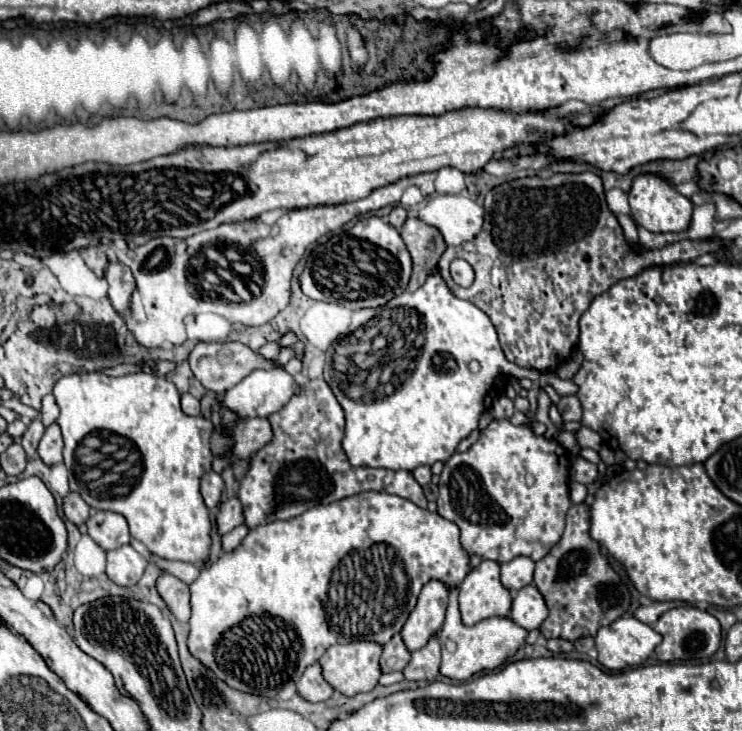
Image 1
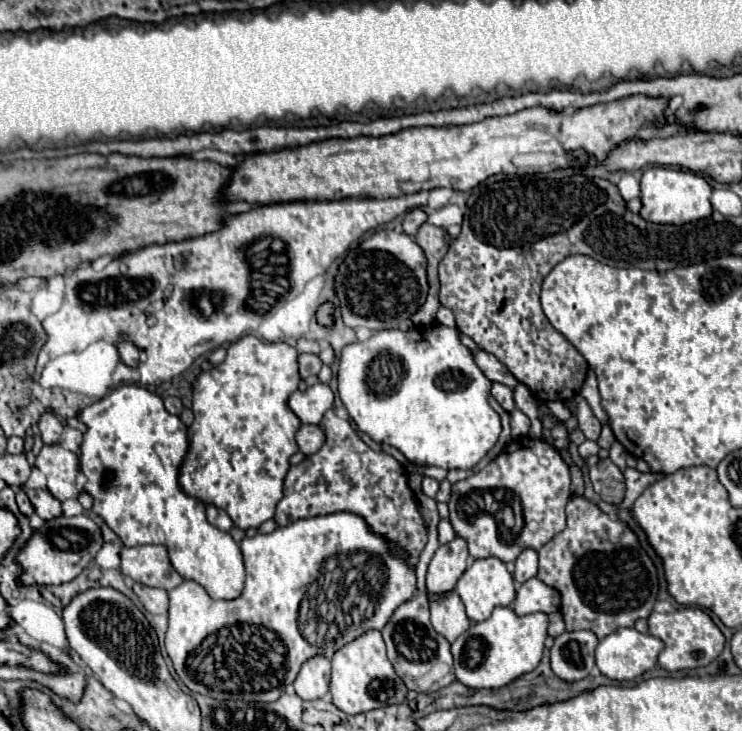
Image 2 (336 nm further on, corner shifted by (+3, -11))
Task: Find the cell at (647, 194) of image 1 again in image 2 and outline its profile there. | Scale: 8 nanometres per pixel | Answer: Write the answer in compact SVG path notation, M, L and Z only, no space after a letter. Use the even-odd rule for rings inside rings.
M652 167L642 173L640 215L650 223L692 223L694 219L706 219L706 215L712 215L710 193L712 187L698 173L674 167Z

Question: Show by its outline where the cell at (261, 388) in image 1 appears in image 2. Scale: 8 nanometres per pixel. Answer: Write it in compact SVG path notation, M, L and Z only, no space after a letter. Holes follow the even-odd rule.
M316 383L312 387L306 387L304 391L296 389L288 399L290 411L298 415L302 423L312 423L312 425L320 423L324 411L330 409L332 403L334 403L334 395L330 387L324 383Z

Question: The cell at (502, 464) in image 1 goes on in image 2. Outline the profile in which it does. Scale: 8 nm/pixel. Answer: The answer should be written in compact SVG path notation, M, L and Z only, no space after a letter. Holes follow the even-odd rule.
M532 437L514 439L484 469L472 473L470 477L456 481L452 485L452 497L448 501L452 529L458 537L466 539L470 557L474 557L474 559L498 557L504 563L510 563L526 547L538 551L554 535L564 531L564 527L566 527L564 507L566 507L568 499L572 497L570 481L572 481L570 467L564 463L560 453L550 443L546 443L542 439L532 439Z

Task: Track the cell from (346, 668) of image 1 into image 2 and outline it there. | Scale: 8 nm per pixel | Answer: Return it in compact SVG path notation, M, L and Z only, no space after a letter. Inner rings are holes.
M368 631L362 637L354 639L346 647L334 653L332 657L332 679L330 679L330 693L334 697L334 705L348 713L358 715L378 707L396 705L406 701L406 685L394 673L392 663L386 657L386 645L380 631Z

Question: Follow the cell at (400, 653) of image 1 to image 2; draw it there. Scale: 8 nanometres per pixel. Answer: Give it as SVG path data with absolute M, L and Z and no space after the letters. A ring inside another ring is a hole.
M420 593L418 597L400 605L382 629L382 635L388 647L388 659L408 689L414 689L416 693L434 693L456 679L452 669L450 643L432 629L426 593Z

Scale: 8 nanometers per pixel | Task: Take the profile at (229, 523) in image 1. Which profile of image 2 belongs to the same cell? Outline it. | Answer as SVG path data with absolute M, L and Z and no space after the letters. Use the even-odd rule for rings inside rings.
M246 335L246 337L238 339L236 343L232 343L232 345L228 347L228 351L226 351L226 359L224 359L218 367L206 371L206 373L202 373L202 375L198 375L198 379L196 379L196 383L194 383L194 391L192 391L194 423L188 427L190 449L188 449L188 455L186 455L186 459L184 459L184 465L182 465L180 485L184 487L184 491L186 491L188 495L194 495L194 497L202 499L204 503L212 503L212 505L216 505L218 509L224 509L224 511L230 515L230 519L234 521L234 525L240 527L240 529L258 527L260 523L272 519L272 517L274 517L276 503L278 503L278 501L282 499L282 495L284 495L284 493L282 493L282 485L284 485L286 471L288 471L288 467L290 467L288 459L298 451L298 445L296 445L296 441L294 441L294 433L296 433L298 427L300 427L300 419L286 407L286 399L288 399L288 395L290 395L294 389L298 389L298 383L300 383L300 375L298 375L298 353L296 353L296 349L290 347L290 345L286 345L286 343L262 343L262 341L256 339L254 335Z

